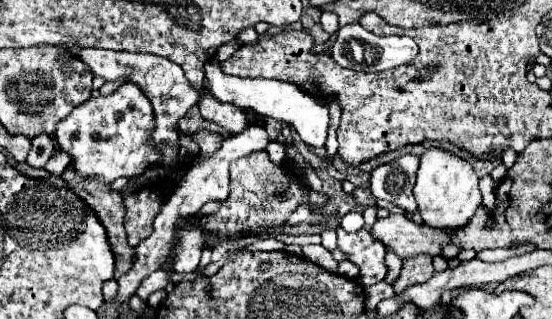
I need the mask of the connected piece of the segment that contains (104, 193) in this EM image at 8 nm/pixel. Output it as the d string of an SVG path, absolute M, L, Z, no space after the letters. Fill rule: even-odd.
M70 168L64 170L66 184L68 188L80 196L98 216L102 226L106 228L108 242L114 254L114 278L120 278L126 270L130 270L134 262L134 248L128 246L126 240L126 230L124 230L124 206L122 206L122 194L112 192L110 184L102 186L100 182L94 180L80 180L70 174Z

